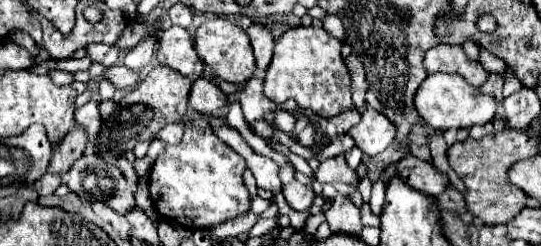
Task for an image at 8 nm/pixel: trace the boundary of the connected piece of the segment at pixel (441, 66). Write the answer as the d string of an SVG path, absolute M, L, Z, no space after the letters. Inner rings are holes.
M440 43L436 47L430 47L424 55L424 67L428 73L458 73L474 87L484 85L488 79L484 67L476 61L470 61L464 49L458 45Z

